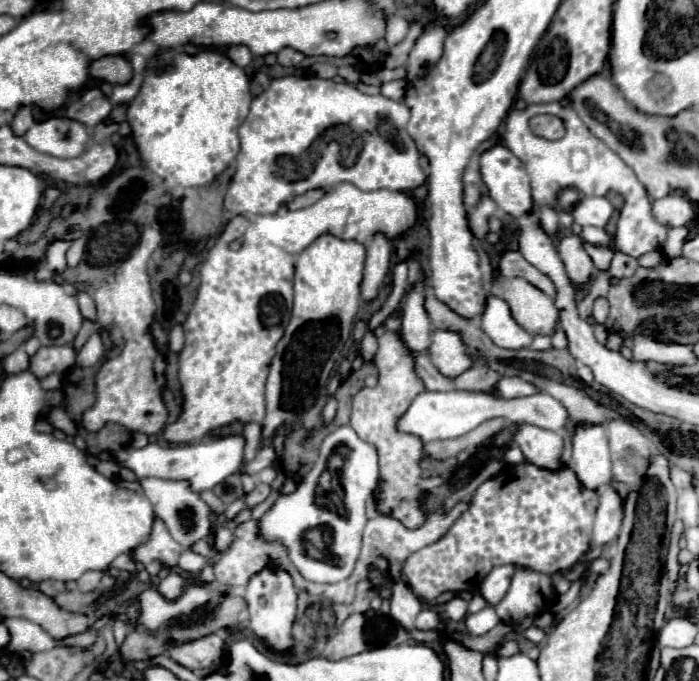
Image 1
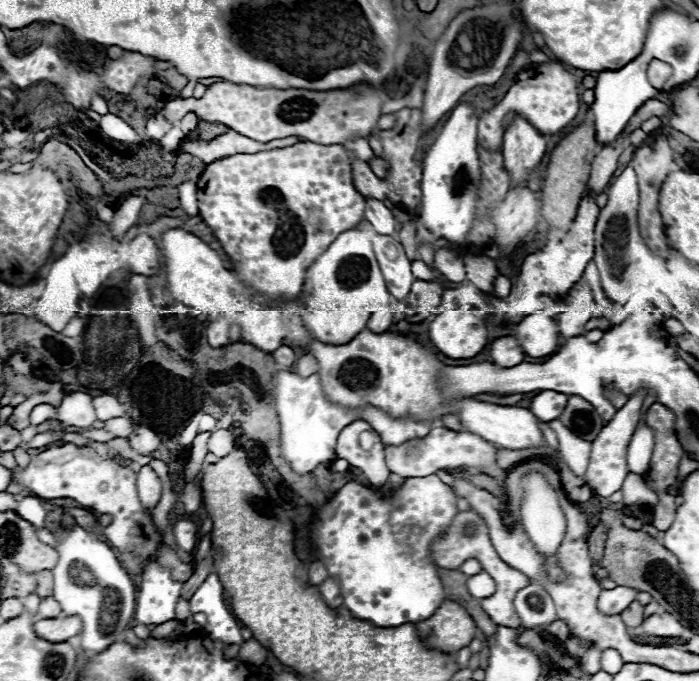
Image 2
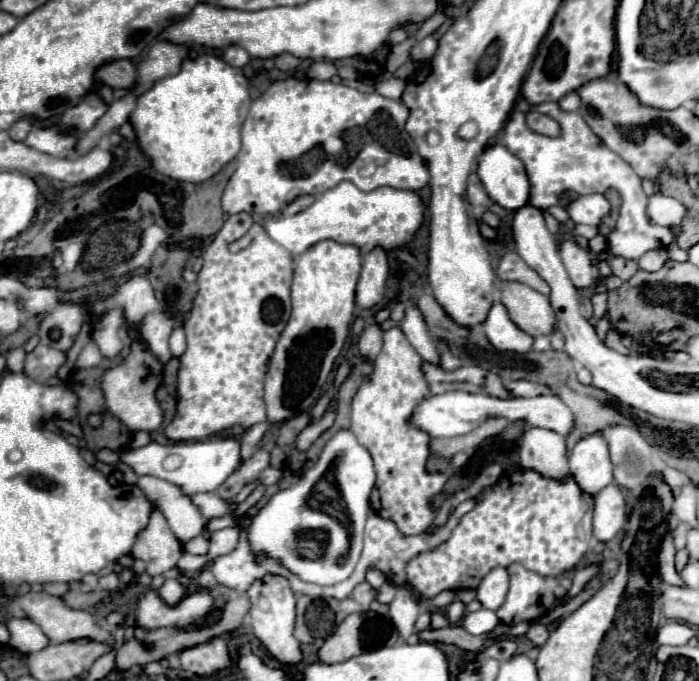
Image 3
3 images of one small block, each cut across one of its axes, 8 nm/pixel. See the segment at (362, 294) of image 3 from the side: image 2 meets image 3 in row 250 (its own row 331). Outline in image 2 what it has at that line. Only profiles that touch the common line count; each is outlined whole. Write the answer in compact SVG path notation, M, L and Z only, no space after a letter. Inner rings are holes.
M384 306L384 308L374 310L374 312L370 314L366 328L368 328L370 332L374 332L374 334L382 334L382 332L388 330L390 324L392 324L392 310L390 310L388 306Z

